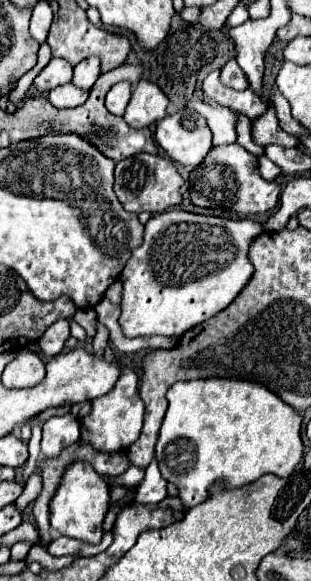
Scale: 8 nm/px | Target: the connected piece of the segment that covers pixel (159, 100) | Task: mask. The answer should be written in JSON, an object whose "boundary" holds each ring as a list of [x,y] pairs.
{"boundary":[[[141,79],[133,87],[131,101],[127,105],[123,119],[131,127],[149,127],[151,123],[161,121],[165,117],[167,105],[169,105],[169,99],[163,95],[163,91],[157,85]]]}

